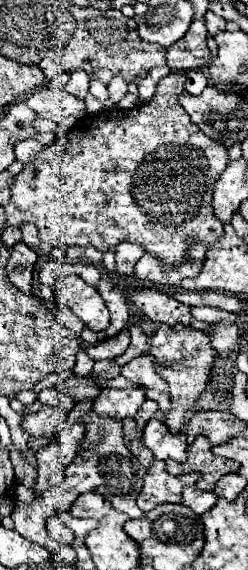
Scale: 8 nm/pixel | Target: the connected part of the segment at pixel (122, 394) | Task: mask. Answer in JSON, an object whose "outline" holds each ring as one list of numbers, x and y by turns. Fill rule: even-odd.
{"outline":[[104,388,98,398,94,398,94,412,100,416,110,416,116,420,134,418,146,400,146,390,138,388]]}

